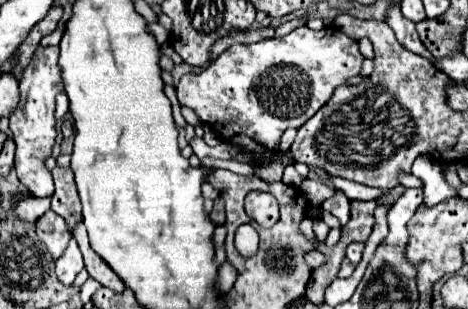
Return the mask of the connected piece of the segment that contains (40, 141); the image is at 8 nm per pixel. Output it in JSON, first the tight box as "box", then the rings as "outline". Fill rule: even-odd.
{"box":[9,46,63,198],"outline":[[[39,46],[35,50],[33,62],[25,68],[23,78],[19,80],[19,90],[21,90],[21,102],[15,114],[9,118],[9,126],[17,144],[17,154],[15,154],[15,172],[19,182],[37,198],[53,196],[53,176],[49,168],[45,166],[45,160],[51,156],[53,146],[55,146],[55,94],[63,92],[63,78],[61,78],[61,68],[59,68],[59,48],[57,46]]]}

